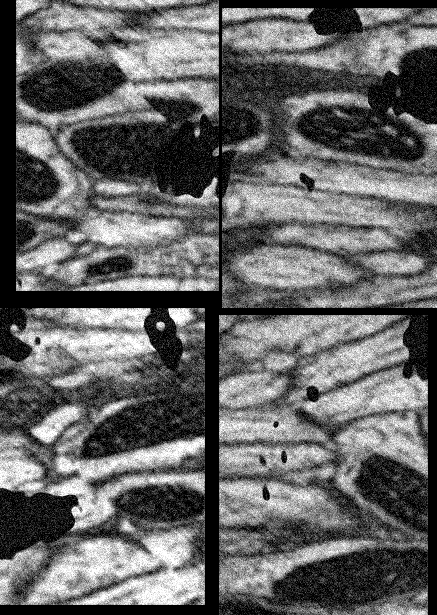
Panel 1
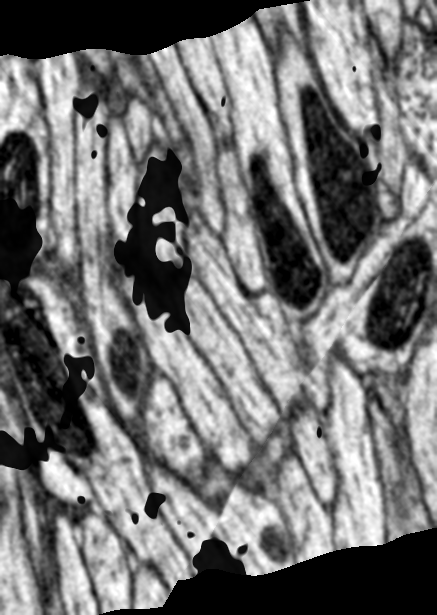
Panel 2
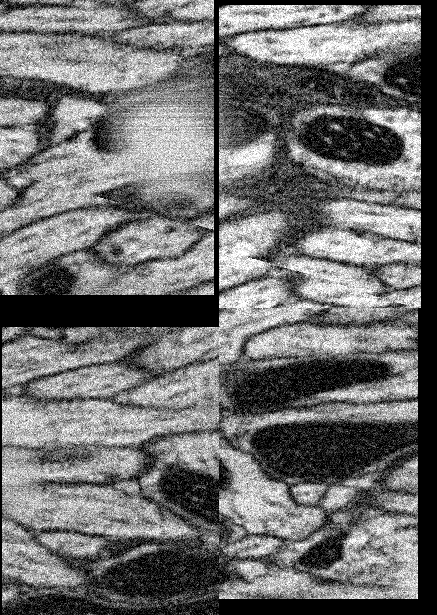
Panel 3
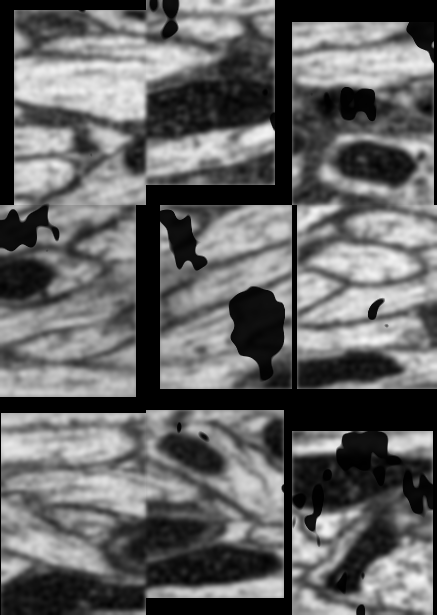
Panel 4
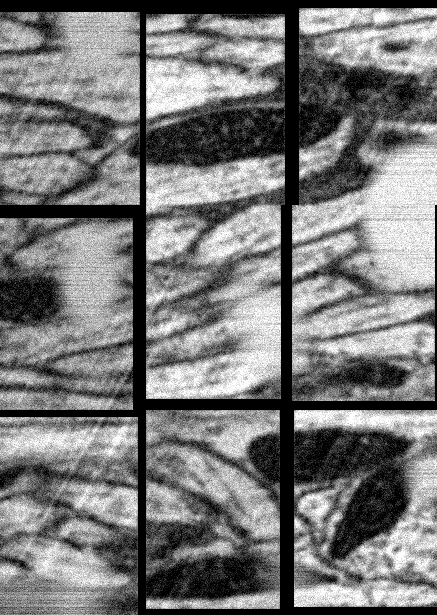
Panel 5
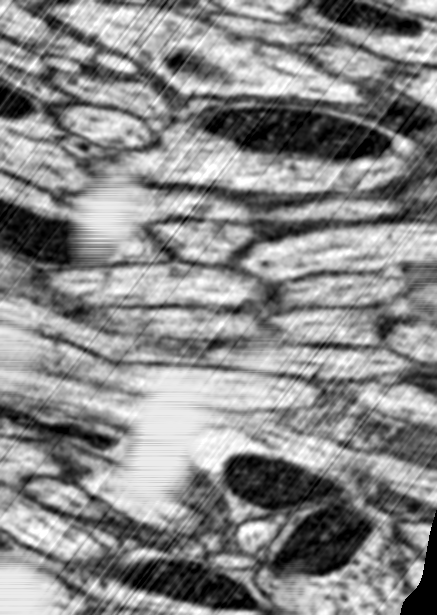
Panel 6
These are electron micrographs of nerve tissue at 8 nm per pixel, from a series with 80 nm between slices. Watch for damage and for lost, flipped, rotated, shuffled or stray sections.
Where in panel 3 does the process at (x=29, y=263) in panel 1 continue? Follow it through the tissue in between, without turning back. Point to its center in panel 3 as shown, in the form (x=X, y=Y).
(x=261, y=546)

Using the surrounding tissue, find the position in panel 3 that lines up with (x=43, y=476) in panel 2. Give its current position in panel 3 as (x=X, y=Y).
(x=73, y=102)

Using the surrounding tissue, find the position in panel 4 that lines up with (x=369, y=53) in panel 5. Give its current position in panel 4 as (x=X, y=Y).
(x=343, y=71)

